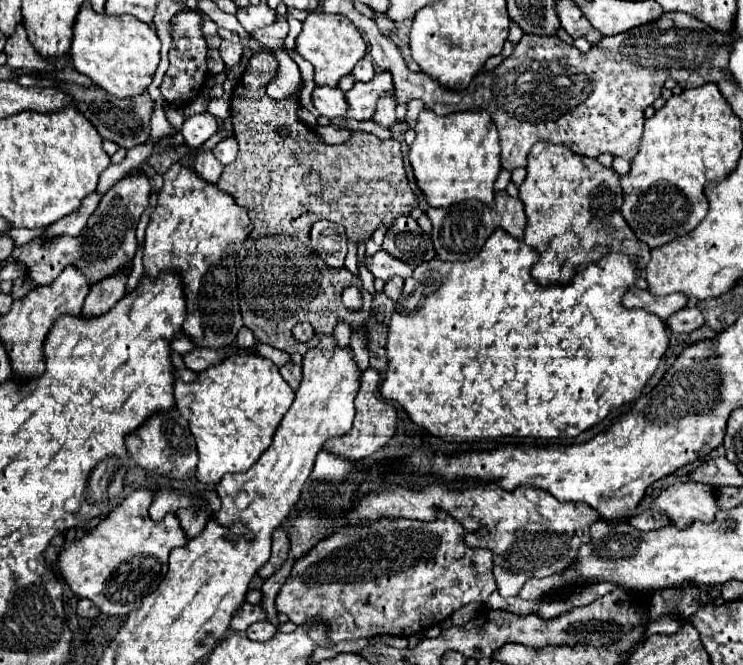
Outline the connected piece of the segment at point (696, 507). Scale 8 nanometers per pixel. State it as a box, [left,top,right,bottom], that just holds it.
[653,483,717,527]

